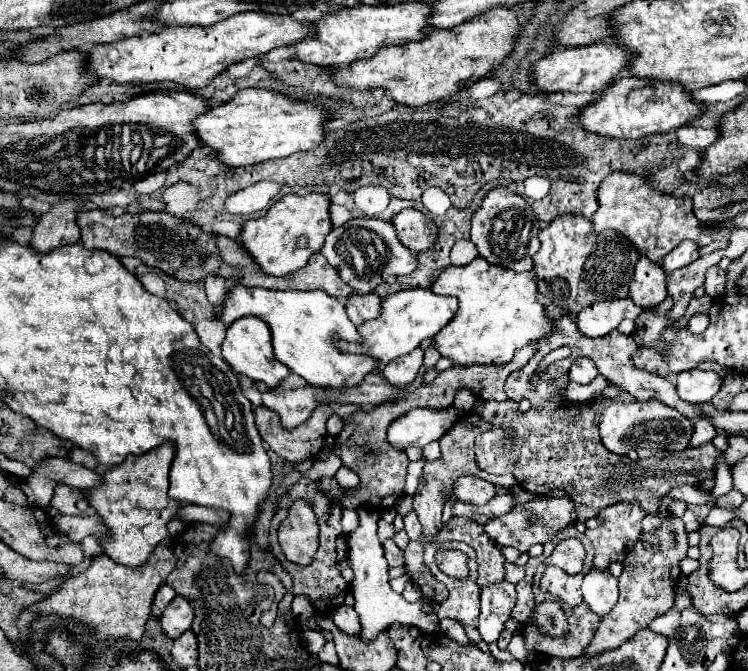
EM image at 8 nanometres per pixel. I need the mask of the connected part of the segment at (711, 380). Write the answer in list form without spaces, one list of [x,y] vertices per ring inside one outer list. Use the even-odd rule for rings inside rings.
[[[689,369],[677,375],[677,393],[683,401],[691,405],[707,403],[721,387],[721,377],[713,371]]]

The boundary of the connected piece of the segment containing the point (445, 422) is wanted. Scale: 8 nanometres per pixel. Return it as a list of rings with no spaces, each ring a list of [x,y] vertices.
[[[449,407],[443,411],[435,409],[411,409],[405,413],[405,417],[397,417],[389,429],[387,429],[387,441],[393,449],[405,451],[407,447],[425,447],[427,443],[439,439],[445,435],[455,421],[459,419],[459,413]]]

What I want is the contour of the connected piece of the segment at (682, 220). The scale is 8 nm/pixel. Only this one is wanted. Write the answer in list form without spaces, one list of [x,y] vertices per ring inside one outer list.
[[[611,173],[605,177],[597,189],[597,203],[599,209],[595,211],[591,223],[595,233],[605,229],[613,229],[627,237],[641,255],[659,263],[675,245],[681,241],[695,241],[699,243],[701,235],[713,235],[719,229],[725,229],[723,223],[719,225],[705,225],[693,215],[693,203],[689,197],[673,197],[659,191],[653,191],[649,183],[633,173]]]

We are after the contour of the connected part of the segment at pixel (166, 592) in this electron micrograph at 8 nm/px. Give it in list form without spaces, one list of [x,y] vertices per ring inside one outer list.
[[[163,583],[163,585],[159,587],[159,591],[155,593],[155,599],[153,599],[153,613],[155,613],[155,615],[161,613],[173,597],[175,597],[175,591],[173,591],[169,585]]]

